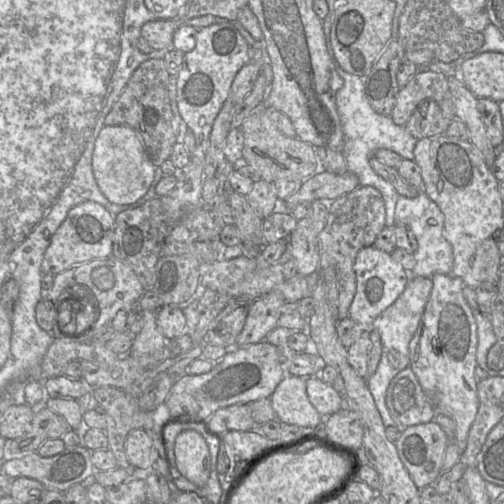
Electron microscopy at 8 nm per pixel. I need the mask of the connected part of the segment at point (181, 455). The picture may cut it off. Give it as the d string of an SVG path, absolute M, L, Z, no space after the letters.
M184 430L174 443L176 467L183 477L196 486L203 486L209 479L210 451L204 437L197 431Z

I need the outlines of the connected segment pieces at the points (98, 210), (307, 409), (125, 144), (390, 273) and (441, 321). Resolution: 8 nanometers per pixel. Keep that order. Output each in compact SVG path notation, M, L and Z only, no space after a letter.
M86 201L73 207L58 227L47 247L41 271L57 275L68 268L112 254L115 217L105 207L94 201Z
M286 375L270 400L281 423L315 428L322 421L322 416L309 401L306 378Z
M105 125L101 128L93 149L92 170L104 197L113 204L132 204L148 191L155 174L140 135L129 125Z
M373 245L364 247L357 253L353 270L356 277L356 292L349 307L349 317L362 327L370 328L375 319L404 291L410 273L391 254Z
M450 274L432 276L433 287L419 326L409 343L409 367L417 377L422 389L436 408L437 413L447 415L455 422L455 442L462 449L466 447L469 430L479 408L475 377L477 324L472 310L463 296L465 286L462 279Z

